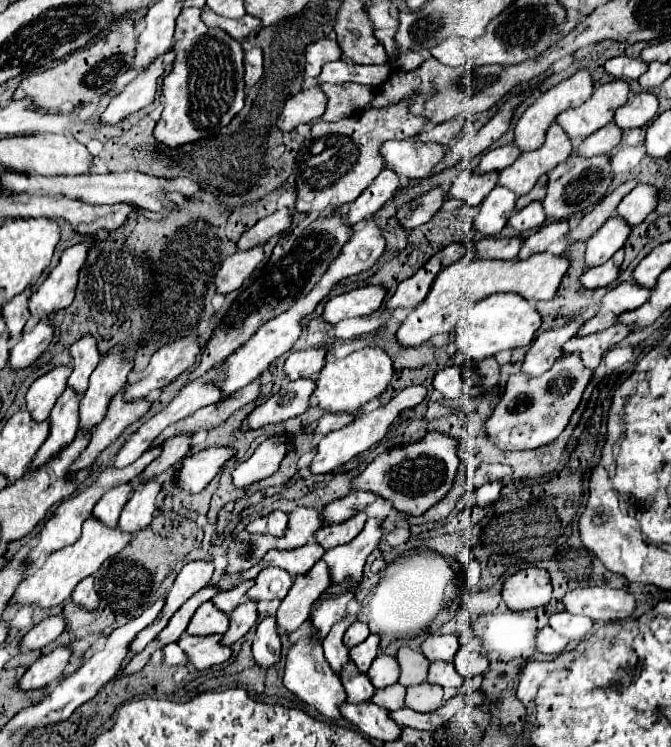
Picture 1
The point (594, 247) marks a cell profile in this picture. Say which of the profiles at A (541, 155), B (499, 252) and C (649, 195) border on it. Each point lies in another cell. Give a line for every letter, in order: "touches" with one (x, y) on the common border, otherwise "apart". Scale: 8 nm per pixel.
A: apart
B: apart
C: touches (623, 219)

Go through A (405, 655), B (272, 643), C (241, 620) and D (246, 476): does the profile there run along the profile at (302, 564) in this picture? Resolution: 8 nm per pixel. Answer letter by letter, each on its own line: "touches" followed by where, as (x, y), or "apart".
A: apart
B: apart
C: apart
D: apart

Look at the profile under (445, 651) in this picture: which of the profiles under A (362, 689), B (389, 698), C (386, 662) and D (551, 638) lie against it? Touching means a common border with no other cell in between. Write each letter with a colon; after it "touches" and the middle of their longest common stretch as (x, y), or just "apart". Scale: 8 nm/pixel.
A: apart
B: apart
C: apart
D: apart

